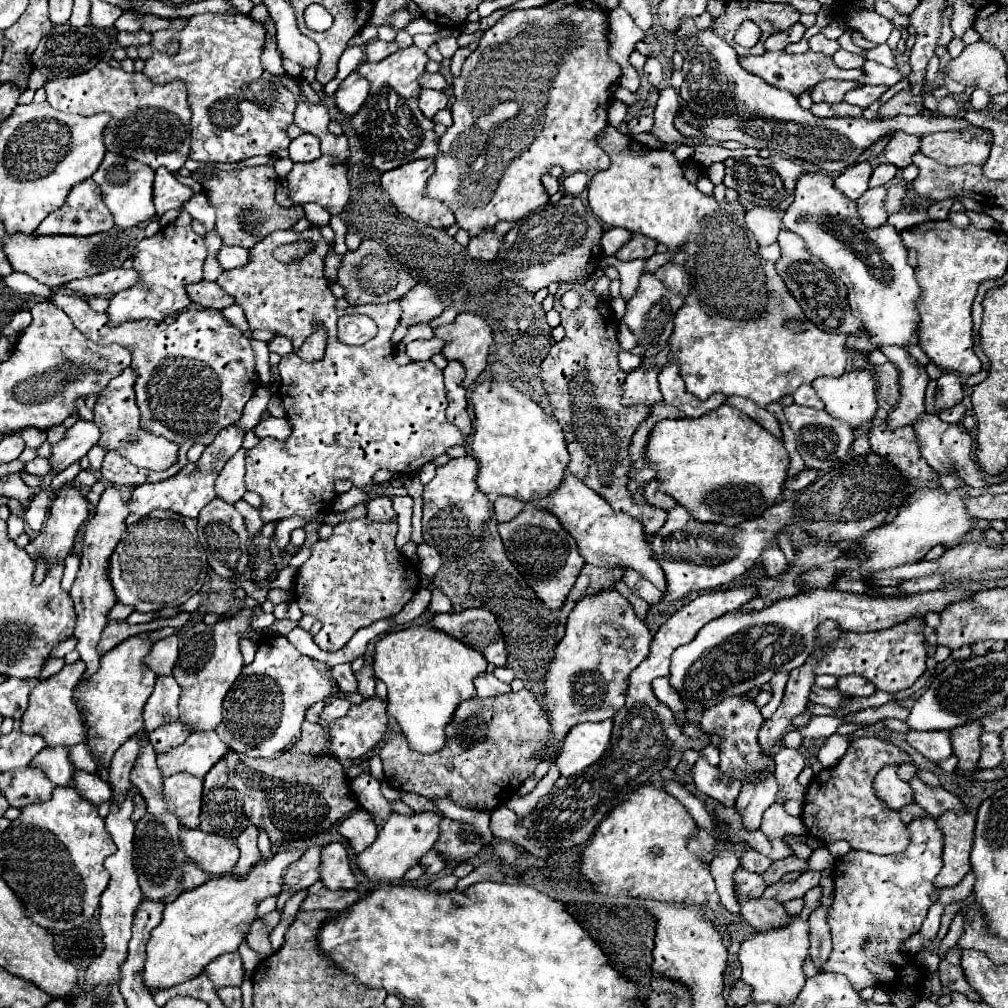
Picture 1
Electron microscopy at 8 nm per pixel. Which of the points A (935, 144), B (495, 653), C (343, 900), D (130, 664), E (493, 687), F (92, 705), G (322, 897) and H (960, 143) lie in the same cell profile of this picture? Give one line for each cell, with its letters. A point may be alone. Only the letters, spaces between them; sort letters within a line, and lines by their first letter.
A H
B
C G
D F
E

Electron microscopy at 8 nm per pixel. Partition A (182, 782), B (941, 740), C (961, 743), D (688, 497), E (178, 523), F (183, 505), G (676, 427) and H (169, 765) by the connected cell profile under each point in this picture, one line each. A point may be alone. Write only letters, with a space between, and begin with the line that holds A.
A
B
C
D G
E
F
H

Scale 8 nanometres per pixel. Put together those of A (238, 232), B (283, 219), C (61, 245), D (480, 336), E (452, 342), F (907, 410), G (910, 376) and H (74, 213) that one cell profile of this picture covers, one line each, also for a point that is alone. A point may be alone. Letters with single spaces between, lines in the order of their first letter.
A B
C
D E
F G
H

